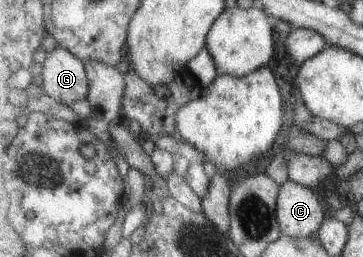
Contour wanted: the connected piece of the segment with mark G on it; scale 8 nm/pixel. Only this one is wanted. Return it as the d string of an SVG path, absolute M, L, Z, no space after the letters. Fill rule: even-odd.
M58 45L48 53L42 73L48 99L69 106L89 98L91 78L87 63L66 47Z

